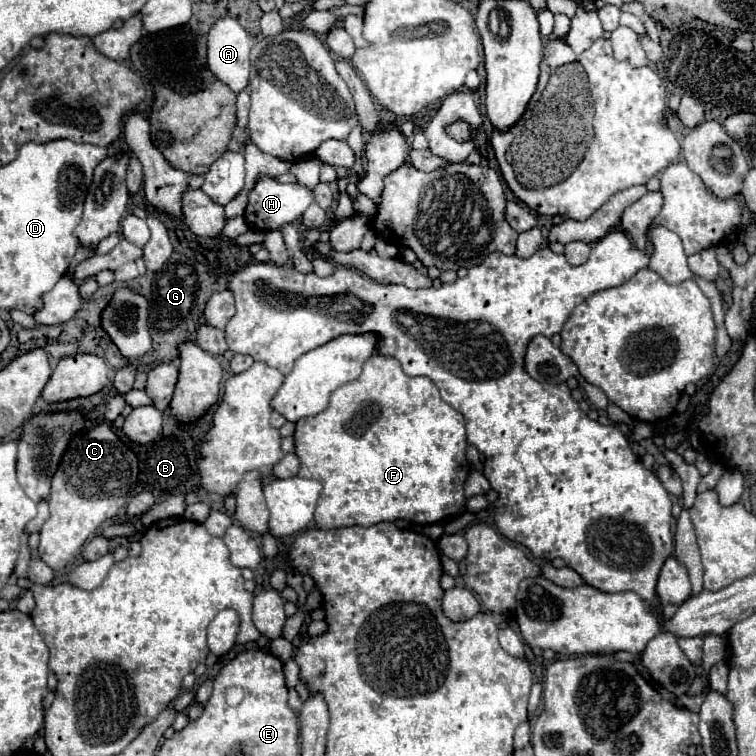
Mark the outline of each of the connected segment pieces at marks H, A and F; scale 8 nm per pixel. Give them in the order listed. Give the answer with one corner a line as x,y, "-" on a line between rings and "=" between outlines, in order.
261,177
253,191
249,193
249,205
245,209
245,219
255,231
275,231
285,223
297,221
307,207
313,203
313,191
299,183
277,183
275,179
=
219,19
207,39
207,65
233,93
241,93
249,83
249,49
253,39
237,19
=
369,357
363,365
363,373
355,381
345,383
331,393
325,411
299,419
295,427
295,453
301,463
299,477
315,479
323,485
315,509
315,523
319,529
349,525
369,527
397,519
431,525
463,511
463,483
469,475
463,415
439,397
439,389
431,379
407,377
393,357

